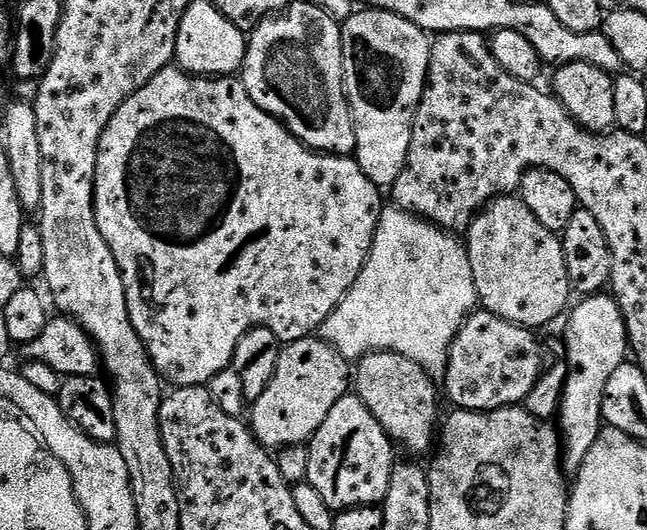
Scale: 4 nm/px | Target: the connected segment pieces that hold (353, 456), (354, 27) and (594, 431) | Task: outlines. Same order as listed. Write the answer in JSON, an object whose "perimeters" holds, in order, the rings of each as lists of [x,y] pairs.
{"perimeters":[[[[356,394],[343,396],[330,406],[326,422],[318,426],[307,449],[307,483],[322,494],[322,502],[328,508],[343,510],[363,504],[379,505],[386,498],[394,467],[394,444]]],[[[353,11],[340,29],[344,59],[344,93],[348,96],[352,125],[356,131],[354,159],[358,166],[362,166],[362,174],[366,174],[370,182],[374,182],[381,190],[388,190],[398,178],[398,174],[402,174],[402,166],[406,166],[406,154],[410,154],[410,134],[424,93],[424,83],[428,80],[430,36],[418,26],[414,26],[414,22],[393,12],[363,11]]],[[[611,295],[586,296],[579,303],[566,316],[568,325],[564,328],[563,357],[566,361],[566,375],[558,413],[562,468],[568,474],[574,474],[582,466],[590,446],[594,444],[594,438],[600,433],[604,419],[602,394],[606,394],[606,382],[610,382],[610,374],[614,374],[614,370],[625,364],[630,356],[626,322],[622,318],[622,310]]]]}

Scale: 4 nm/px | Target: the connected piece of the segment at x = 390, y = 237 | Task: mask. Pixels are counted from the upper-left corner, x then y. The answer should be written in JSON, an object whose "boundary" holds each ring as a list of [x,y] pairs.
{"boundary":[[[395,206],[381,207],[378,230],[374,234],[374,242],[370,246],[366,266],[362,266],[362,274],[358,274],[358,278],[354,278],[354,286],[350,286],[350,290],[346,290],[342,302],[338,302],[338,306],[332,311],[330,318],[326,318],[326,322],[322,322],[318,333],[320,339],[325,340],[330,346],[334,346],[334,350],[338,350],[338,354],[342,354],[342,358],[349,362],[357,362],[371,352],[393,352],[394,354],[402,355],[403,358],[408,358],[412,362],[416,362],[433,382],[443,381],[446,366],[448,365],[450,346],[458,330],[478,308],[476,287],[474,286],[474,270],[470,270],[468,250],[461,241],[459,244],[456,240],[459,239],[453,233],[445,232],[444,229],[439,228],[437,224],[430,223],[423,216],[416,216],[412,212],[407,212]]]}

